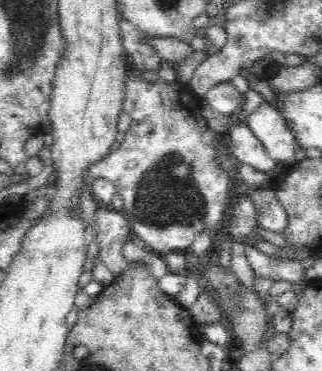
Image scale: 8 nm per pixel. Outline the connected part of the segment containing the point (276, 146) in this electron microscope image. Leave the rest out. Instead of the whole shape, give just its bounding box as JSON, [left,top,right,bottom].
[246,102,296,164]

